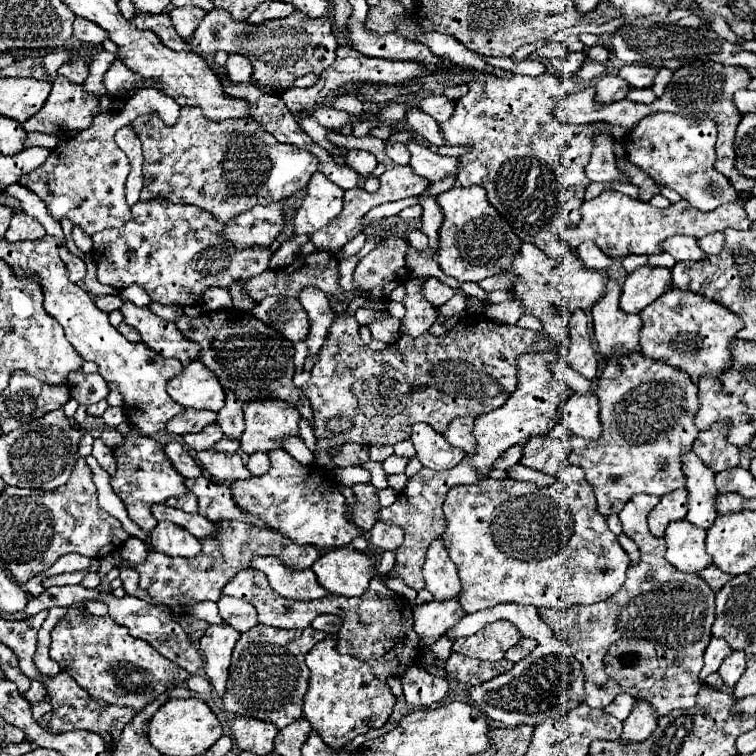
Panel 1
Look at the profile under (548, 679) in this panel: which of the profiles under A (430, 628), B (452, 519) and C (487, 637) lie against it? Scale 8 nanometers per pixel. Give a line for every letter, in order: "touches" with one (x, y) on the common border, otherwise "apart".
A: touches (455, 623)
B: touches (503, 603)
C: touches (491, 623)

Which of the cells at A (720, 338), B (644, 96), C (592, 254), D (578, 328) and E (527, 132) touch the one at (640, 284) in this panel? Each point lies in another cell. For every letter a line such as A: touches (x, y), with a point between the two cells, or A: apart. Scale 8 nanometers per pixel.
A: touches (655, 299)
B: apart
C: apart
D: apart
E: apart

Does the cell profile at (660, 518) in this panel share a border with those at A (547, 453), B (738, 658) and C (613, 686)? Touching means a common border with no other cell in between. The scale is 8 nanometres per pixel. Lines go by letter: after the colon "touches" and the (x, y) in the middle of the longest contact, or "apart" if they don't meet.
A: apart
B: apart
C: touches (647, 520)

